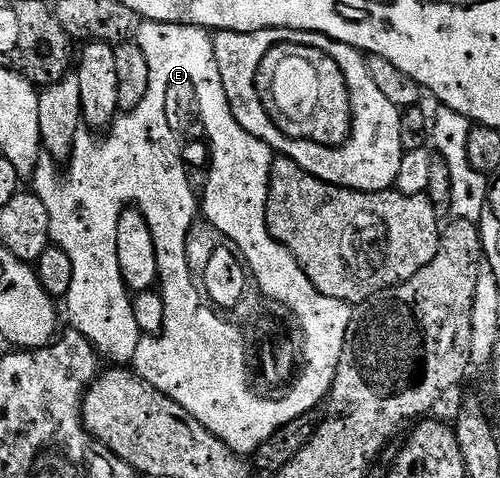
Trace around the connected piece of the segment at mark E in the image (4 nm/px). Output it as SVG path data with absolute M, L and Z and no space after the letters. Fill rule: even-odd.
M142 21L139 25L136 42L140 49L144 51L144 55L148 59L148 69L151 70L148 91L144 94L144 99L140 101L140 105L131 111L119 114L115 118L108 131L110 136L103 143L94 136L97 134L91 133L86 129L80 130L75 137L74 148L68 160L66 168L70 168L66 171L66 179L61 179L58 176L56 169L58 167L50 161L39 162L38 166L34 168L32 176L32 182L34 182L34 187L32 187L33 194L41 197L44 201L44 209L48 209L50 238L53 246L62 247L64 253L68 253L68 257L72 261L72 269L74 270L72 273L72 289L68 289L64 300L64 306L66 306L70 321L69 326L89 340L103 358L108 357L110 360L116 361L117 363L115 364L117 366L127 366L130 364L128 362L134 358L132 370L135 375L140 376L144 381L148 381L148 385L160 389L160 393L172 397L172 401L179 403L193 419L200 421L204 425L204 429L208 429L216 438L222 439L238 455L250 457L253 456L255 449L260 445L264 445L264 441L268 441L268 437L272 437L272 433L276 433L276 429L288 425L288 421L296 421L302 415L311 414L315 410L313 407L318 402L319 406L329 396L330 387L333 385L334 378L336 377L336 369L340 365L340 353L346 344L346 334L348 333L352 307L351 304L344 301L336 301L336 297L324 297L324 293L320 293L316 289L316 285L312 285L312 281L308 281L304 269L300 269L300 265L296 265L296 257L292 257L292 253L288 253L288 249L284 245L280 245L270 236L270 230L266 224L266 206L268 205L268 189L270 188L270 166L274 164L276 155L269 142L265 143L262 137L248 133L236 121L234 107L228 101L226 90L224 89L224 81L220 77L220 65L216 61L214 40L211 32L207 28L193 27L192 25ZM198 131L206 131L206 139L210 142L210 168L206 171L206 191L202 191L202 187L197 183L194 175L194 172L198 169ZM134 204L136 204L137 210L141 211L152 229L152 237L156 245L156 257L158 258L160 294L166 306L166 324L153 337L144 337L139 329L139 325L136 322L133 298L126 283L123 281L119 261L116 257L116 225L118 224L118 219L122 215L124 205ZM202 223L210 225L226 241L232 241L236 245L241 245L246 255L249 256L250 263L254 263L254 271L258 271L258 279L262 279L262 287L266 287L266 291L270 291L270 295L266 295L266 313L262 311L258 315L256 325L254 325L254 321L250 321L250 323L244 321L244 309L242 309L242 301L240 299L232 301L230 327L222 327L222 323L218 323L218 319L214 319L214 315L206 315L206 311L202 311L202 307L198 307L198 295L194 295L194 291L190 291L190 283L186 283L186 275L182 275L182 242L180 239L182 238L183 231L186 231L186 233L194 231ZM273 331L275 335L274 343L265 343L262 339L268 338Z

